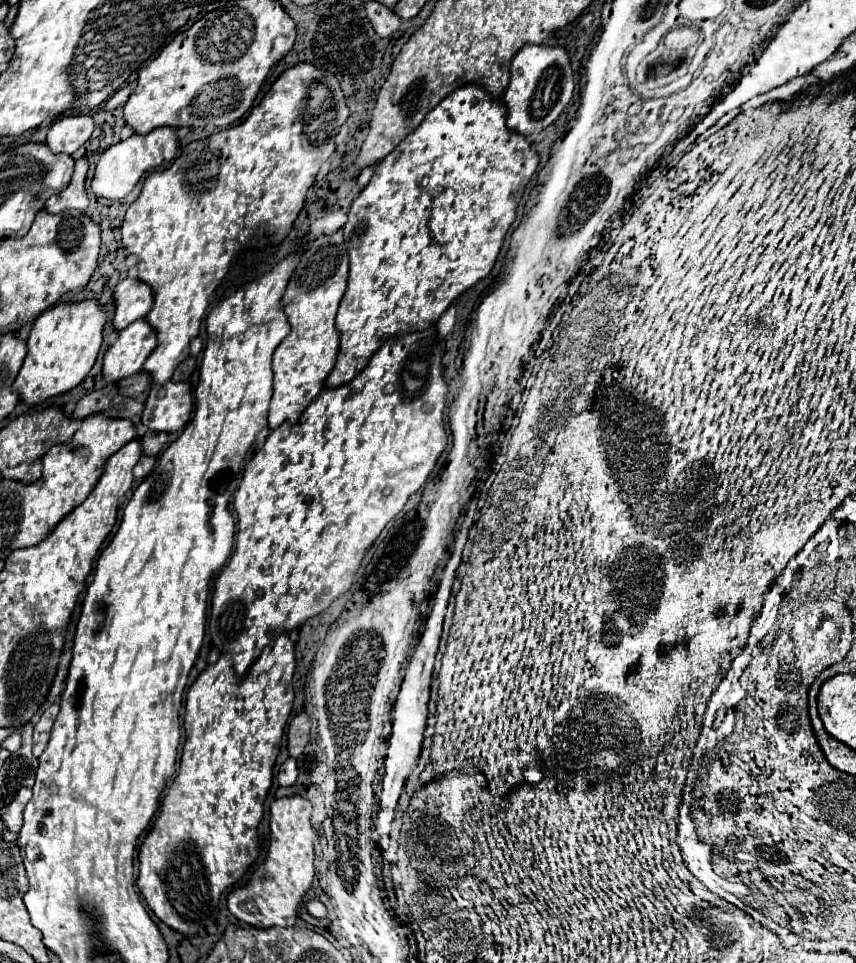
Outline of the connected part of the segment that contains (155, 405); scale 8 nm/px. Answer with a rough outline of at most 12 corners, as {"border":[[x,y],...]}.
{"border":[[184,382],[152,384],[142,424],[180,432],[192,418]]}

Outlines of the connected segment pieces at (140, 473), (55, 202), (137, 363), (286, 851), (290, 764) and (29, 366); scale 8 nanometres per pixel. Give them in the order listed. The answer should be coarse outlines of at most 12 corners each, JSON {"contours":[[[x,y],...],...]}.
{"contours":[[[142,456],[134,466],[136,478],[148,476],[156,458]],[[76,160],[70,184],[48,198],[46,210],[58,214],[90,204],[84,190],[88,162]],[[146,320],[126,326],[104,356],[106,382],[138,374],[158,338]],[[312,802],[270,804],[270,846],[228,910],[294,926],[314,880]],[[288,758],[278,772],[280,786],[296,782],[296,760]],[[96,298],[42,312],[12,384],[28,404],[78,386],[102,346]]]}

